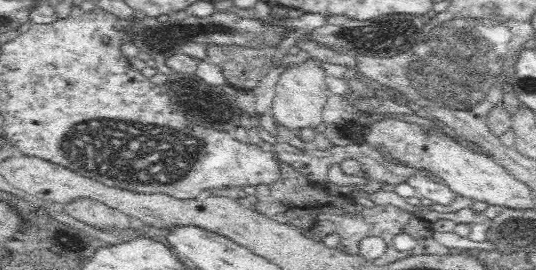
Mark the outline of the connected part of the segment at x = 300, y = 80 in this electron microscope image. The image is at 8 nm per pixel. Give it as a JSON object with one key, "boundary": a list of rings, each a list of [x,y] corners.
{"boundary":[[[307,56],[301,64],[290,66],[278,77],[272,97],[271,119],[278,127],[284,127],[288,131],[301,131],[320,128],[324,123],[322,114],[330,96],[326,84],[325,70],[317,64],[317,61]]]}

